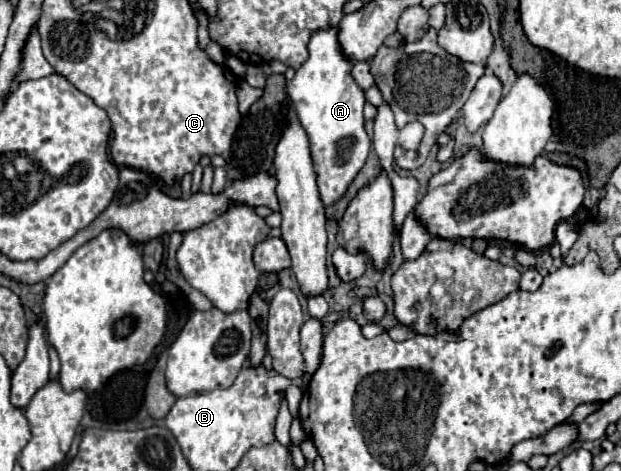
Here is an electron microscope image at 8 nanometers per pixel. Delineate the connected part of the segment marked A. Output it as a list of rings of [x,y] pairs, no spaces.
[[[320,28],[310,36],[308,60],[296,70],[286,92],[292,100],[298,120],[310,138],[312,160],[318,180],[318,190],[324,206],[332,206],[348,188],[352,178],[364,166],[370,138],[364,130],[364,90],[352,80],[354,62],[346,58],[338,42],[338,28]]]

